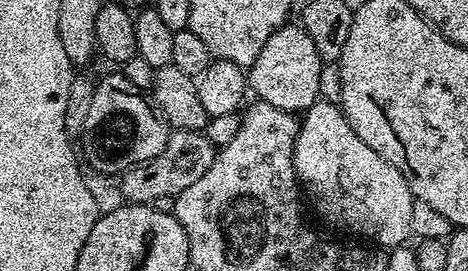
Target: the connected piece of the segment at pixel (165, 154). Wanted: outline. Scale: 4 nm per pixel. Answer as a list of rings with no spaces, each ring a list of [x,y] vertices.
[[[171,130],[160,156],[124,171],[117,179],[118,190],[130,204],[152,204],[160,200],[160,196],[175,199],[180,192],[184,192],[184,188],[188,188],[188,184],[196,184],[196,180],[212,168],[215,153],[216,147],[206,139],[203,131]]]

